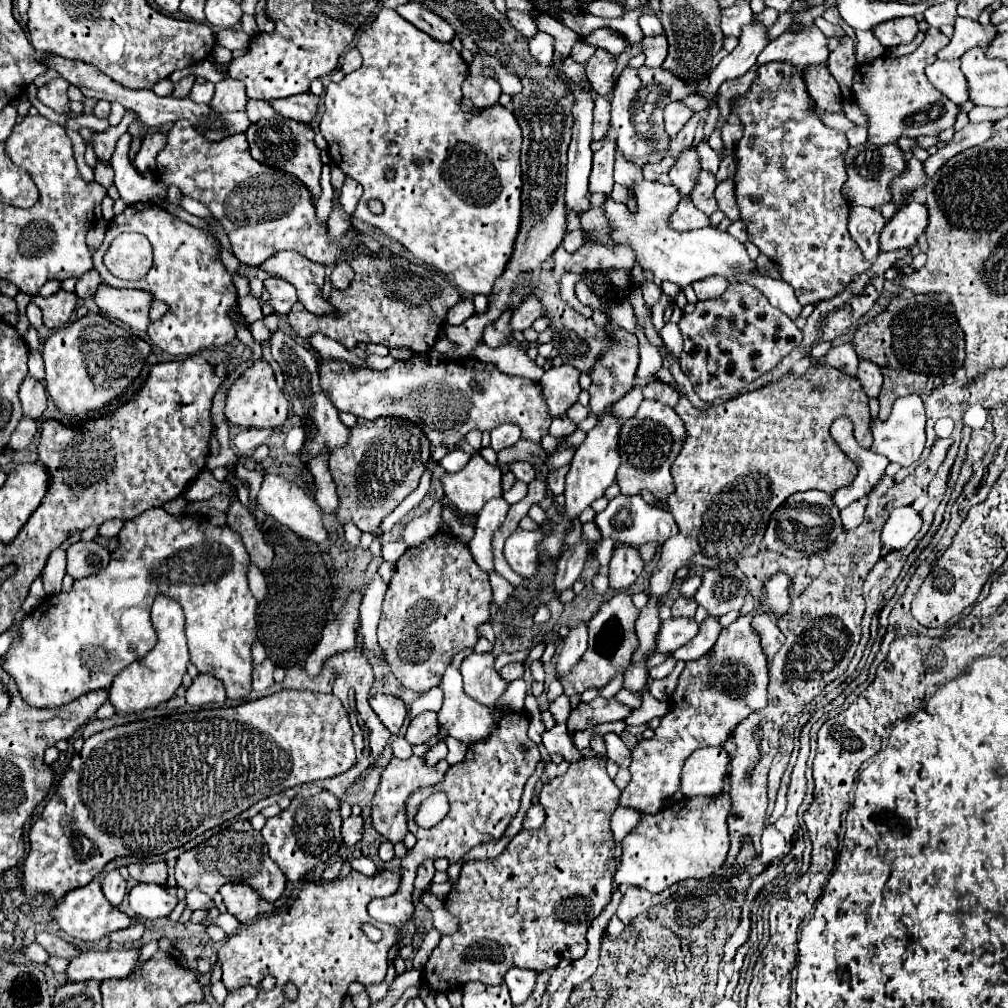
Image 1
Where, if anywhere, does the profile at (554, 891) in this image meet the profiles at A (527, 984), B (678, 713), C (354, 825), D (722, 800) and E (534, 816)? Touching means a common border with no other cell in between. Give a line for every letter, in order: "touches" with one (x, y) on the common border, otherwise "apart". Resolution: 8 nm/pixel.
A: touches (520, 968)
B: touches (618, 798)
C: apart
D: touches (614, 874)
E: touches (544, 821)

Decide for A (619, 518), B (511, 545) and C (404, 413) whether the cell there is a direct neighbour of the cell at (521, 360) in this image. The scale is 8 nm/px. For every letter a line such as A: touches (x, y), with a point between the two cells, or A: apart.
A: apart
B: apart
C: touches (501, 370)

